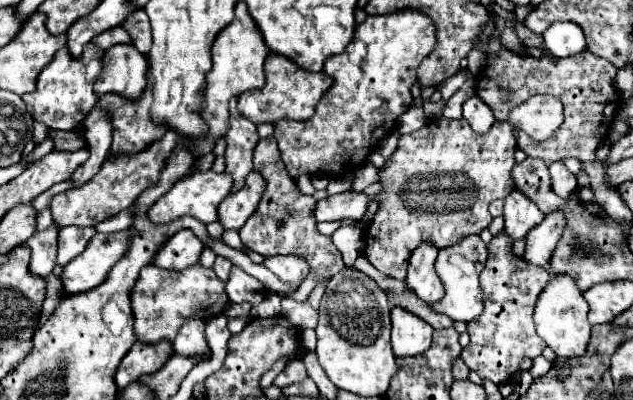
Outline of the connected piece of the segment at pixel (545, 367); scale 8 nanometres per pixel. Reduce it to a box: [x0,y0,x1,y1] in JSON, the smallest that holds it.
[530,356,552,378]

